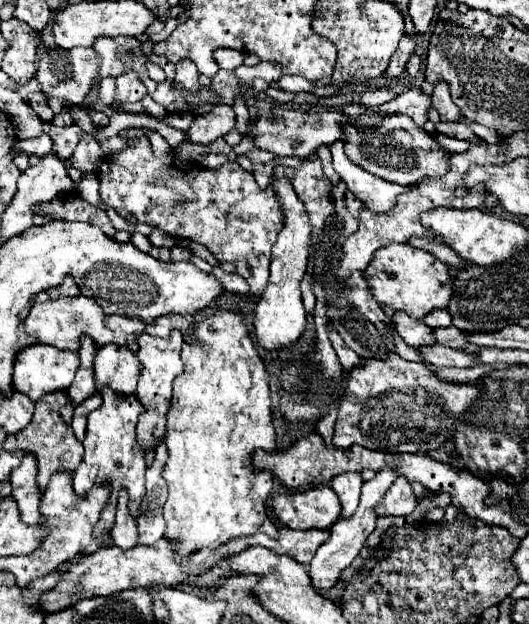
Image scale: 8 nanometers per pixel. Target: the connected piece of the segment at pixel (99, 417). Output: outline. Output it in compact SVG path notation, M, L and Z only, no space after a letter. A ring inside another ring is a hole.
M110 389L100 391L104 403L100 409L92 411L88 415L88 431L84 439L84 457L79 467L74 471L72 487L78 497L84 497L94 485L108 483L112 485L112 493L108 499L108 505L102 509L100 515L100 525L94 527L94 539L104 541L114 527L114 513L116 513L116 497L120 489L128 491L128 511L132 517L140 515L140 503L145 497L145 471L147 469L144 463L144 453L140 451L136 443L136 423L138 415L142 413L142 405L134 395L130 397L118 397ZM144 463L144 464L139 464Z

